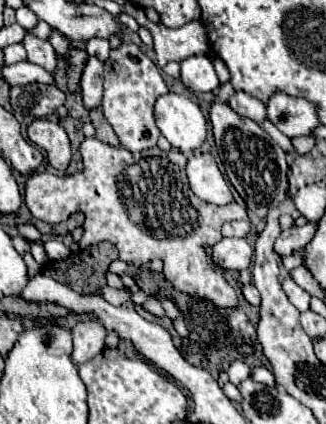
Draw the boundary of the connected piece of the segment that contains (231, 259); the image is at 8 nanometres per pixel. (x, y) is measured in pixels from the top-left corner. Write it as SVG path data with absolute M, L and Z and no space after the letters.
M223 238L213 246L213 262L223 270L245 270L251 264L253 248L243 238Z

